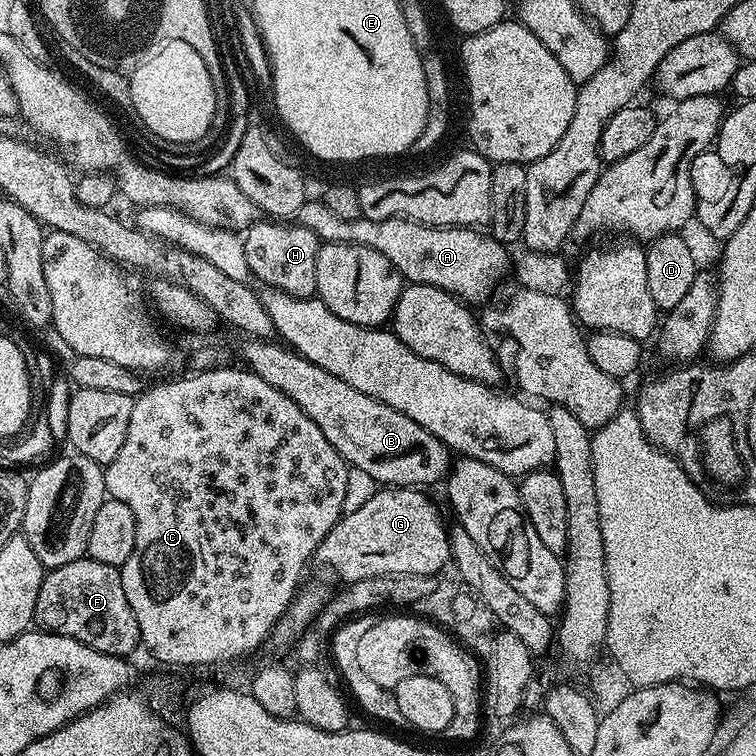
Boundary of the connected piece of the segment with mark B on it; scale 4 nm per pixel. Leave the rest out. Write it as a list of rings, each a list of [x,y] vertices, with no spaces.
[[[248,338],[244,340],[245,344],[240,348],[240,356],[245,360],[247,371],[254,373],[262,382],[270,382],[282,394],[286,394],[308,417],[326,434],[326,442],[338,450],[338,454],[344,463],[349,466],[358,467],[366,470],[372,479],[376,480],[380,486],[395,486],[397,488],[415,488],[417,486],[428,486],[424,484],[436,484],[445,479],[448,475],[448,469],[454,463],[453,453],[438,439],[430,430],[418,426],[414,418],[406,418],[394,406],[386,406],[386,402],[378,402],[378,398],[370,398],[370,394],[362,394],[362,390],[354,390],[354,386],[349,386],[347,382],[342,382],[334,374],[322,370],[322,366],[314,366],[305,356],[299,356],[291,348],[283,343],[275,342],[271,339],[257,340]]]

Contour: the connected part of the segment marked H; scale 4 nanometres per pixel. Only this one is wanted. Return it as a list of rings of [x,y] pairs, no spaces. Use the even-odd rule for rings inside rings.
[[[261,218],[251,224],[242,236],[249,273],[264,283],[265,289],[276,288],[298,298],[316,296],[318,282],[318,254],[321,240],[314,230],[295,222],[281,222],[276,218]]]

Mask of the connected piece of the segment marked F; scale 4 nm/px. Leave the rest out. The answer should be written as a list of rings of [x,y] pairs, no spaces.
[[[86,554],[79,560],[66,562],[66,566],[45,571],[34,614],[34,624],[39,631],[74,638],[102,654],[128,658],[135,648],[141,647],[138,618],[134,618],[134,610],[130,610],[130,602],[126,602],[120,569],[92,560]]]

